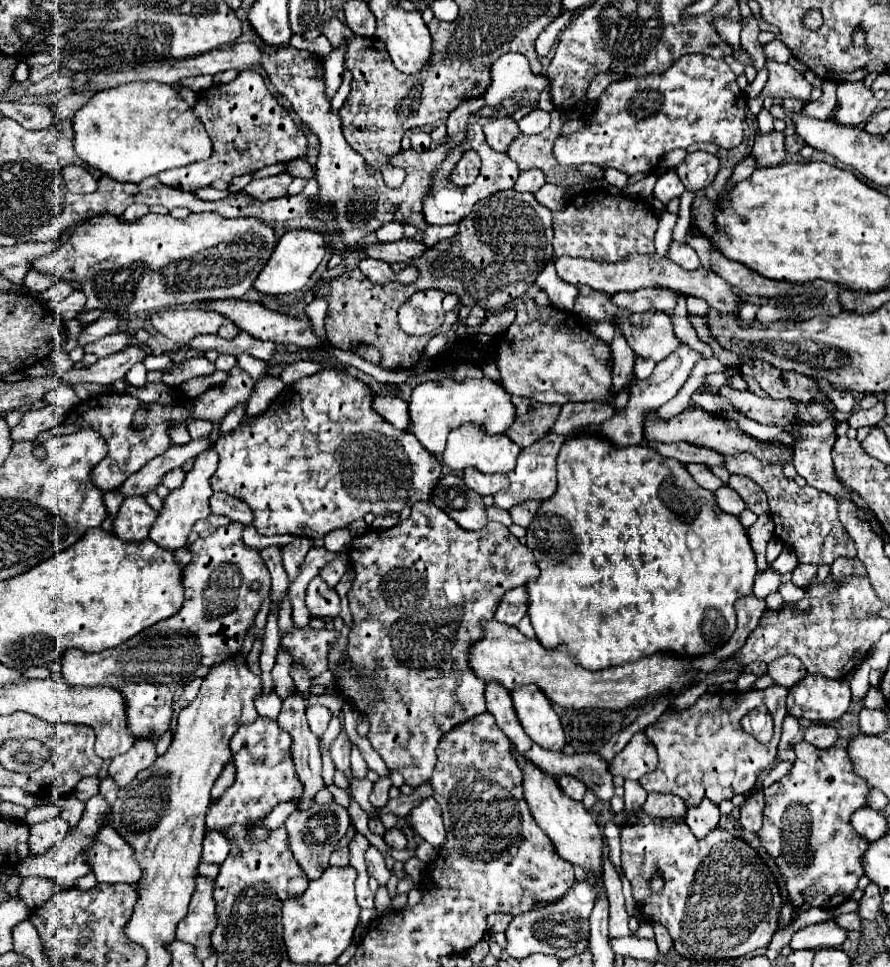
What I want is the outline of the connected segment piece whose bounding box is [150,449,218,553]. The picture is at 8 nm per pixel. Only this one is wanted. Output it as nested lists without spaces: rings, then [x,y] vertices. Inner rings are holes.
[[[206,449],[204,453],[198,455],[194,467],[186,473],[186,479],[184,479],[184,485],[180,489],[174,489],[170,491],[170,495],[164,499],[164,509],[162,513],[158,515],[158,521],[154,523],[154,529],[150,529],[150,539],[176,553],[178,549],[182,549],[184,545],[188,545],[188,535],[194,527],[196,521],[208,517],[212,511],[210,511],[210,497],[212,497],[212,489],[210,489],[210,477],[212,473],[216,471],[216,465],[218,465],[218,455],[214,449]]]

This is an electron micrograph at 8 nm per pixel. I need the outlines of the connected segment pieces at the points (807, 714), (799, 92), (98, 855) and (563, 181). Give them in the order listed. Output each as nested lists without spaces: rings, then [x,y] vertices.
[[[806,675],[788,691],[788,713],[814,723],[840,719],[850,705],[850,685],[846,679]]]
[[[768,61],[766,69],[770,71],[768,83],[762,91],[762,97],[780,97],[780,99],[798,99],[802,103],[810,101],[812,85],[804,79],[802,73],[794,71],[788,63]]]
[[[110,825],[96,835],[96,845],[86,851],[86,859],[92,863],[98,883],[128,883],[136,887],[142,877],[134,849]]]
[[[555,108],[551,112],[550,127],[540,135],[518,133],[506,153],[512,161],[518,163],[520,171],[542,169],[546,175],[546,183],[570,187],[572,183],[582,183],[588,177],[582,177],[580,173],[570,173],[572,169],[562,169],[554,161],[554,155],[550,153],[550,145],[554,145],[554,137],[560,135],[560,127],[567,120],[563,113],[561,109]]]

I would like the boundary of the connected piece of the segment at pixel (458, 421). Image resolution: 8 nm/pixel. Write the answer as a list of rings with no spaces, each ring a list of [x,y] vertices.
[[[444,377],[442,381],[426,381],[412,389],[408,401],[408,415],[412,423],[410,433],[426,447],[426,451],[430,451],[432,455],[440,455],[452,429],[458,429],[464,423],[474,423],[488,435],[504,433],[516,417],[516,407],[512,405],[506,389],[486,377],[466,379],[466,383],[458,383],[450,377]]]

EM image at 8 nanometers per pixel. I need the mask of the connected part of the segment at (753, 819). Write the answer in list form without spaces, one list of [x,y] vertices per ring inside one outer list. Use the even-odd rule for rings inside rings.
[[[758,791],[754,797],[748,797],[742,805],[740,805],[740,827],[756,833],[762,825],[762,811],[764,811],[764,797],[762,791]]]

